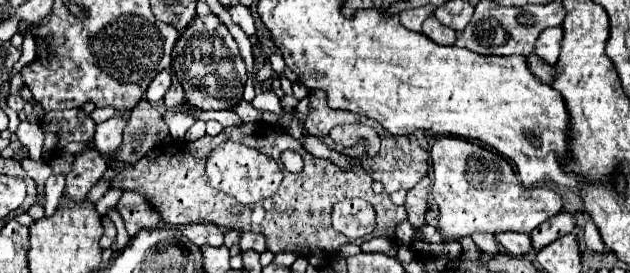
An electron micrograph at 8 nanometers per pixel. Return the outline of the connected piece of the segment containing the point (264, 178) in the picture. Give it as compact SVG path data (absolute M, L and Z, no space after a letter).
M226 141L226 143L220 143L208 157L206 161L206 175L212 183L212 187L216 189L222 189L224 193L230 193L230 195L236 195L236 199L242 203L242 205L250 205L250 203L258 203L260 199L266 199L266 197L272 197L278 187L280 187L280 181L282 181L282 171L278 167L278 163L268 157L268 155L262 155L258 153L256 149L250 149L246 145L240 145L240 143L232 143L232 141Z

